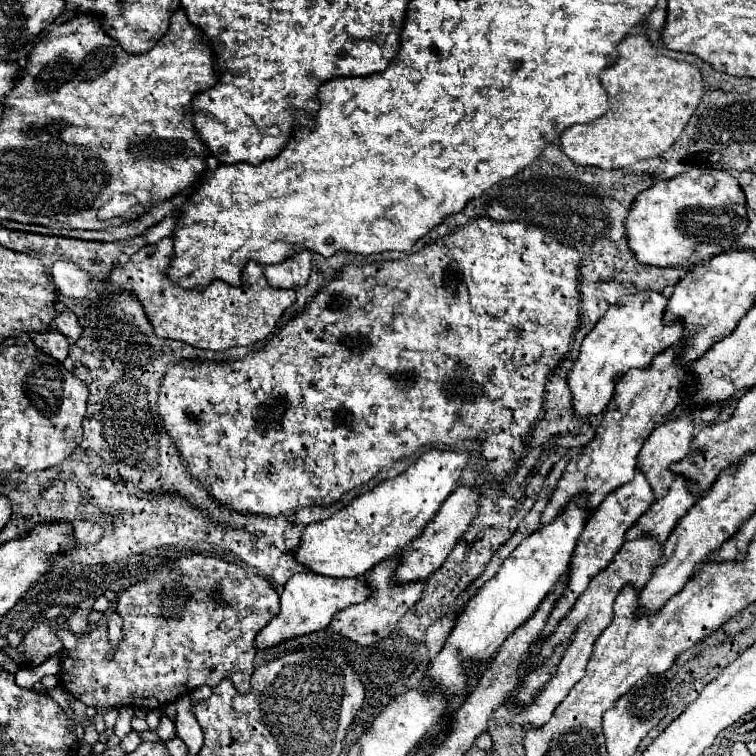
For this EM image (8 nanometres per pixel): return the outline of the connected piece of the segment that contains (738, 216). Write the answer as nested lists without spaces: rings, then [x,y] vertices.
[[[689,170],[641,192],[625,216],[629,250],[641,266],[693,268],[729,250],[747,228],[745,194],[723,172]]]

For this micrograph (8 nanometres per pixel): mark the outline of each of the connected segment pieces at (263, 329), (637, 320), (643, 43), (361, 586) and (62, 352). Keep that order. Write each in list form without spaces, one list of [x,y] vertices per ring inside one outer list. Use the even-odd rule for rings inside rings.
[[[163,238],[159,244],[145,246],[135,252],[125,266],[113,272],[113,286],[135,292],[149,314],[155,334],[161,338],[179,340],[189,346],[209,350],[249,346],[267,338],[281,314],[295,302],[295,292],[269,286],[263,276],[263,268],[253,260],[243,268],[239,288],[233,288],[221,280],[213,280],[203,290],[181,288],[167,276],[173,254],[173,238]]]
[[[641,290],[631,296],[621,296],[615,306],[611,306],[595,328],[583,338],[579,358],[569,370],[569,388],[573,392],[573,408],[579,416],[591,416],[605,410],[607,402],[613,396],[617,380],[631,368],[649,366],[651,358],[673,344],[683,336],[683,322],[665,322],[667,298],[655,290]]]
[[[627,36],[617,50],[619,60],[601,78],[613,108],[605,116],[589,124],[575,124],[561,134],[561,150],[575,164],[605,170],[627,168],[639,160],[667,152],[685,130],[705,94],[699,66],[661,54],[647,36]]]
[[[311,570],[299,572],[287,580],[285,590],[281,594],[281,610],[259,632],[255,644],[257,644],[257,648],[267,648],[267,646],[275,646],[283,640],[289,640],[293,636],[303,636],[303,634],[319,630],[319,628],[327,628],[331,618],[339,610],[343,610],[351,604],[357,604],[357,602],[365,602],[367,598],[371,598],[373,592],[375,590],[367,584],[365,578],[327,578],[327,576],[313,574]]]
[[[51,328],[47,332],[33,332],[31,340],[35,342],[35,346],[39,350],[43,350],[45,354],[51,354],[55,360],[65,360],[67,352],[69,352],[69,342],[67,336],[63,336],[59,330]]]

